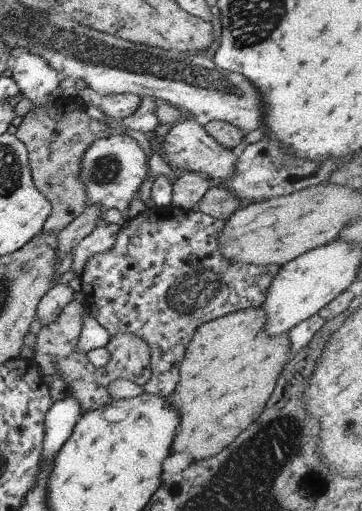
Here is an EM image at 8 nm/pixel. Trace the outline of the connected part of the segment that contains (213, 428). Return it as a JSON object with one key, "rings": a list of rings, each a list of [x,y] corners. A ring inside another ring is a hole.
{"rings":[[[262,306],[247,308],[202,323],[179,364],[179,381],[167,400],[179,414],[170,454],[187,451],[191,462],[208,459],[229,446],[265,408],[290,351],[288,334],[266,334]]]}

